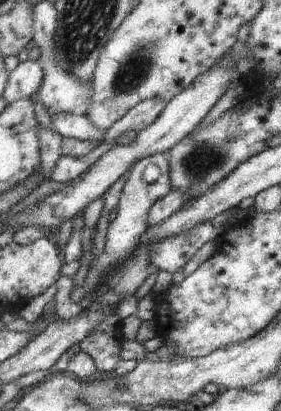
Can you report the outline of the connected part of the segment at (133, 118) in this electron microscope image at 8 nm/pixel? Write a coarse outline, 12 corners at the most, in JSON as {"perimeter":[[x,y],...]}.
{"perimeter":[[142,101],[106,131],[114,146],[127,131],[142,132],[159,119],[168,102]]}

